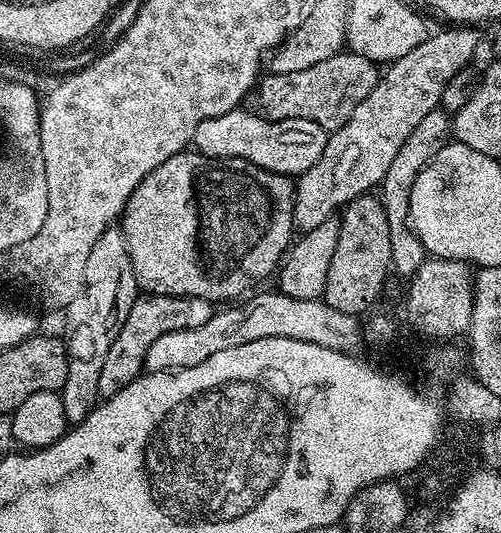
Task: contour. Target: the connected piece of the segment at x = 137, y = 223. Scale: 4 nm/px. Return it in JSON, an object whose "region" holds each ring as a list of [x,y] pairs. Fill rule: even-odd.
{"region":[[[184,151],[165,159],[161,167],[149,171],[145,179],[133,191],[131,198],[127,200],[121,214],[121,228],[125,235],[125,243],[129,251],[129,259],[133,263],[135,278],[140,290],[144,294],[165,295],[166,297],[196,297],[212,303],[231,303],[242,295],[246,289],[254,290],[258,281],[263,281],[267,276],[276,272],[277,266],[282,262],[289,246],[292,244],[295,228],[295,181],[288,174],[265,171],[257,167],[252,161],[246,161],[240,157],[207,157],[198,151]]]}

